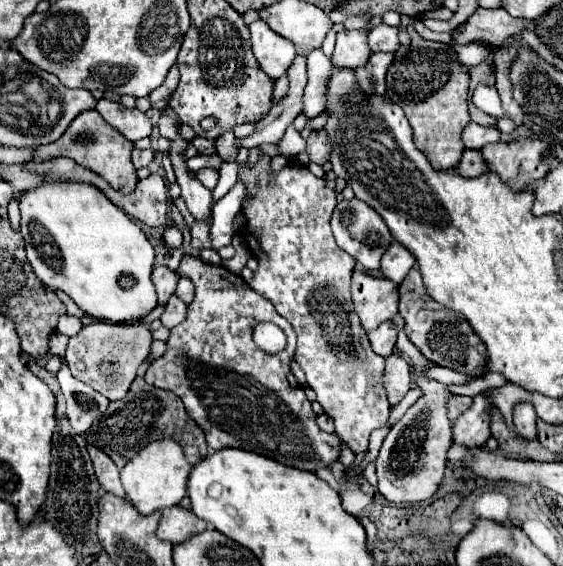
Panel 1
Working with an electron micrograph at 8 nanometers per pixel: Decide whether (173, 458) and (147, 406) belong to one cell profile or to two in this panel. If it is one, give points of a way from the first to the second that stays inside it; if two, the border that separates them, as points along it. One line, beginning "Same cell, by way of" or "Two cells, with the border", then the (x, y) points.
Two cells, with the border (119, 470), (122, 470), (124, 465), (137, 455), (137, 452), (145, 449), (147, 444), (167, 438), (177, 441), (182, 446), (186, 459), (193, 464)

